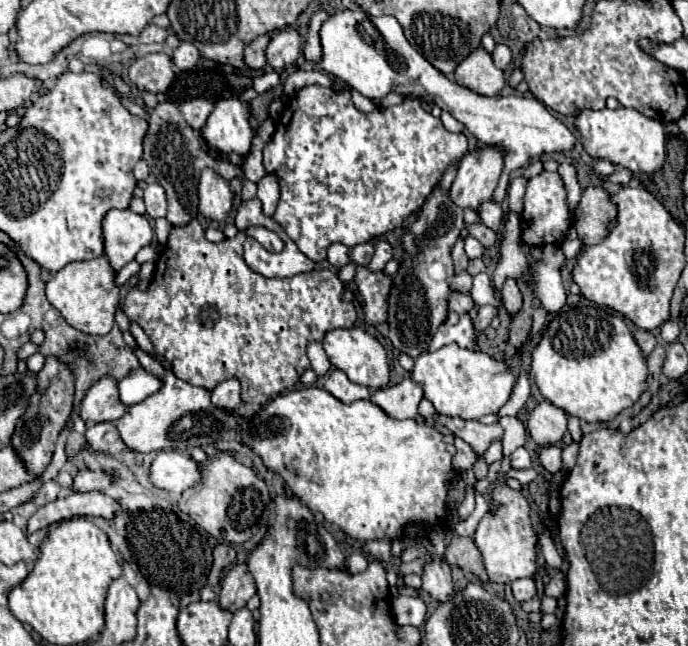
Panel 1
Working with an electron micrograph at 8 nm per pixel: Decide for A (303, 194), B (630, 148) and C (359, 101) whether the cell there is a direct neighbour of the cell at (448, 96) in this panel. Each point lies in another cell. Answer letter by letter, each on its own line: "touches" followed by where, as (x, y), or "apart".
A: touches (414, 96)
B: touches (576, 131)
C: touches (360, 93)

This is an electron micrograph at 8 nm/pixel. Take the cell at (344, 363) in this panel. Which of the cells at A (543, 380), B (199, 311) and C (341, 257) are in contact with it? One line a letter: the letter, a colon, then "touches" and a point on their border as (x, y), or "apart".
A: apart
B: touches (335, 328)
C: apart

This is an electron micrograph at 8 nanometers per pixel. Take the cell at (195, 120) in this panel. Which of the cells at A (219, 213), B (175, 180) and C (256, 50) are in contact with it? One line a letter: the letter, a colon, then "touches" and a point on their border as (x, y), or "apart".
A: apart
B: touches (185, 119)
C: apart

